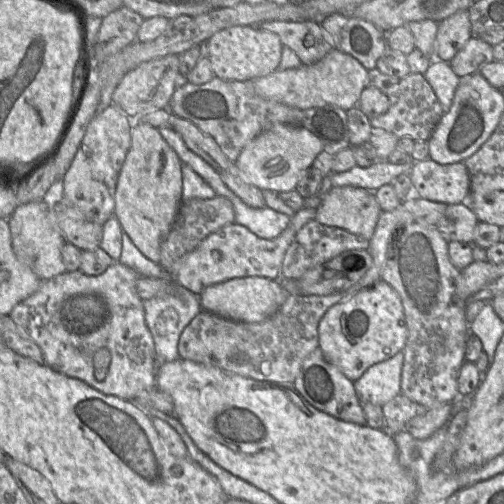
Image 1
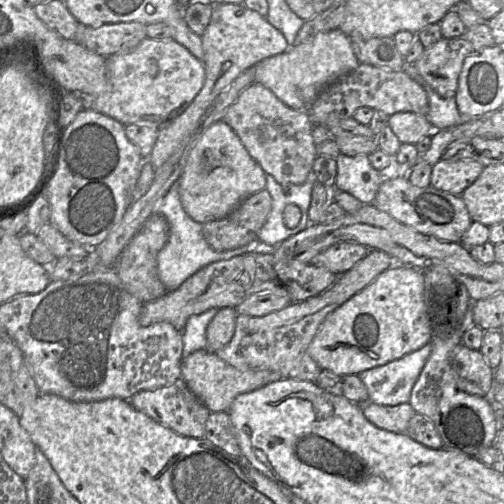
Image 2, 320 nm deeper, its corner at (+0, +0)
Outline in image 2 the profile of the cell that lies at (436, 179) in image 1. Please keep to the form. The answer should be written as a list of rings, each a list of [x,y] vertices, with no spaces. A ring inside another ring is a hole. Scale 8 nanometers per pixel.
[[[440,159],[432,166],[430,185],[454,194],[461,195],[481,174],[484,166],[471,159]]]

